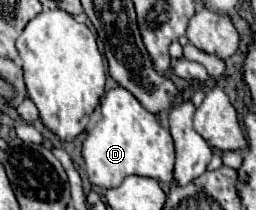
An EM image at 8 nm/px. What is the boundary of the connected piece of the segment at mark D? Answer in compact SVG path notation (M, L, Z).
M116 87L100 101L100 119L84 137L82 157L90 183L100 189L118 187L128 175L142 175L158 179L160 183L170 183L174 171L174 141L130 91Z

